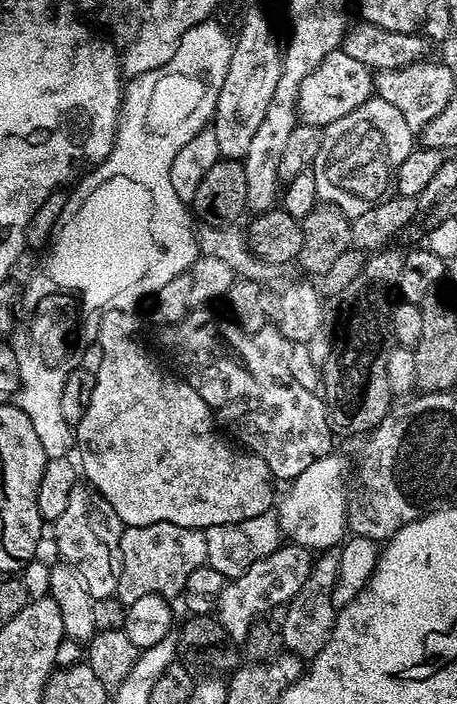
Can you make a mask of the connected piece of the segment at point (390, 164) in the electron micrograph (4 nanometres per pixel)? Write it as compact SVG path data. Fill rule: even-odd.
M373 95L362 106L350 110L346 118L338 118L338 122L330 122L322 129L318 158L314 158L310 169L314 182L318 182L320 200L341 208L349 218L365 214L389 195L396 171L413 147L414 133L406 126L406 118L390 102Z

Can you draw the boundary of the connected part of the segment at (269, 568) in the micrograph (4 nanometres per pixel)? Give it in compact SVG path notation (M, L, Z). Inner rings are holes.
M284 542L278 550L274 550L274 554L254 562L254 566L246 570L246 574L233 576L225 583L216 603L214 615L233 644L243 645L249 630L261 618L267 617L268 612L273 610L274 606L288 605L292 601L294 594L302 590L302 582L310 578L313 559L313 553L302 545Z

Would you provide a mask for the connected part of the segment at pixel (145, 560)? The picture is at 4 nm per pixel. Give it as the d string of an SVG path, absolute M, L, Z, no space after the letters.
M170 522L125 527L122 534L122 574L118 578L115 599L127 606L147 595L179 597L186 578L206 562L206 538L198 528L187 528Z

